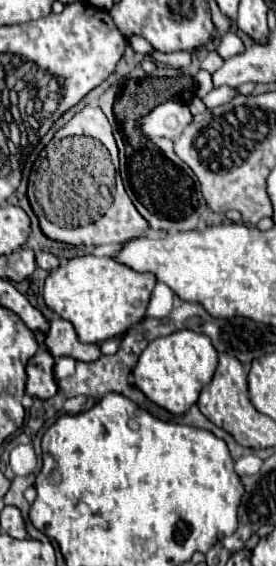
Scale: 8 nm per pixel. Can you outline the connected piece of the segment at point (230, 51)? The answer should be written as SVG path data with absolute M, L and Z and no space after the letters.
M227 32L221 38L220 45L216 49L217 53L226 60L245 50L242 40L232 32Z

